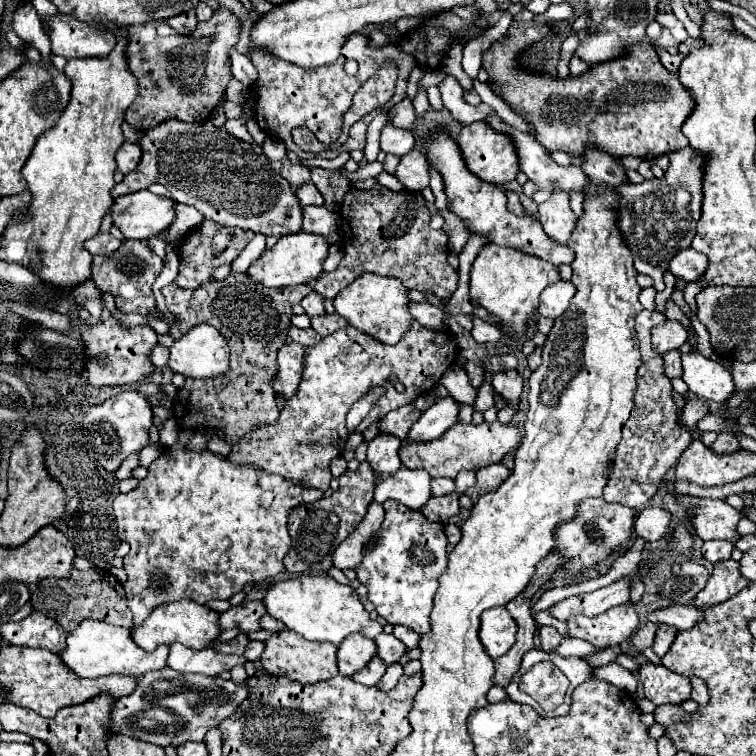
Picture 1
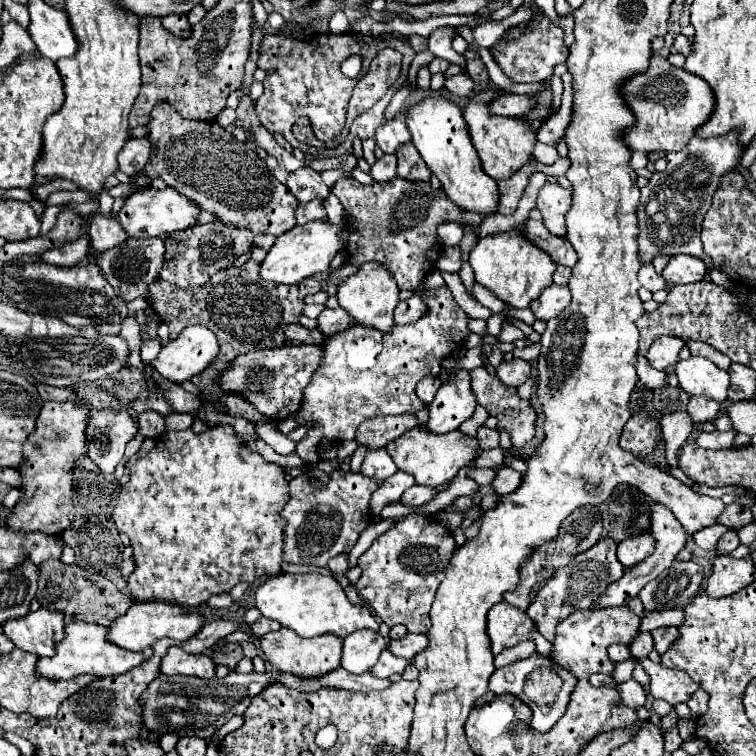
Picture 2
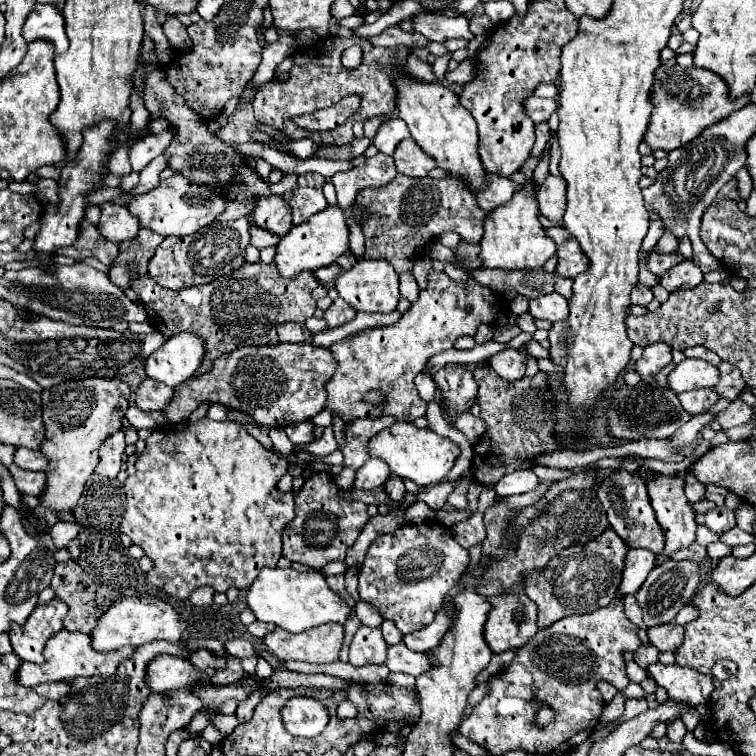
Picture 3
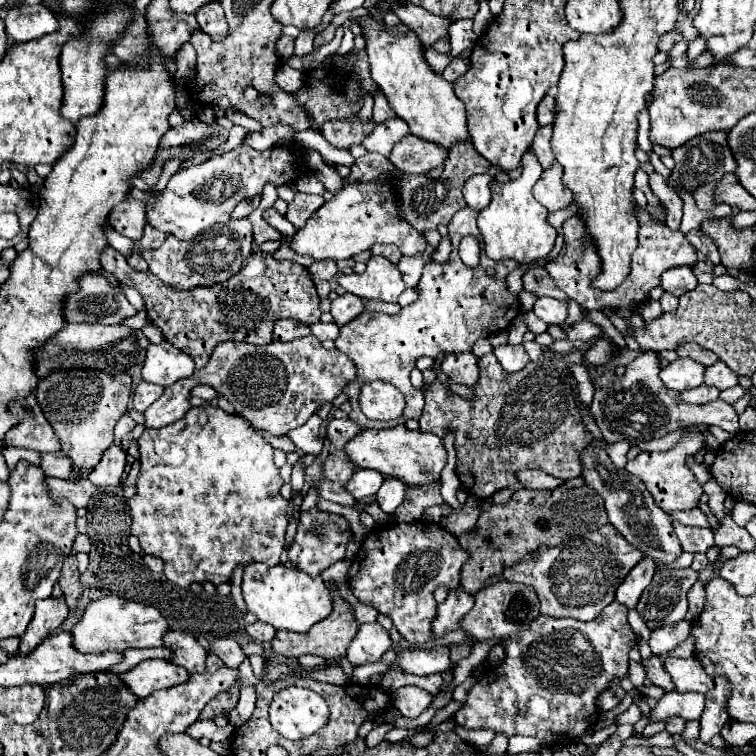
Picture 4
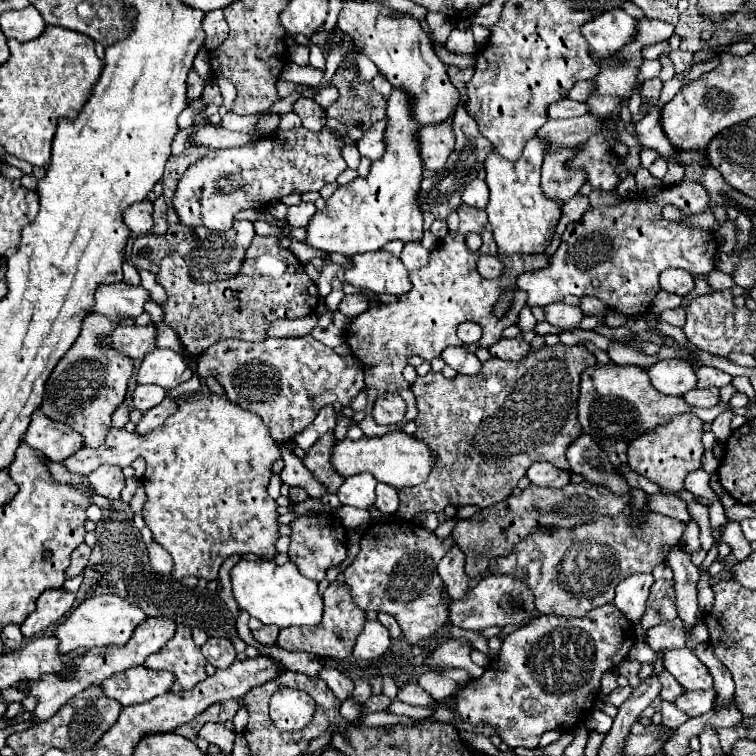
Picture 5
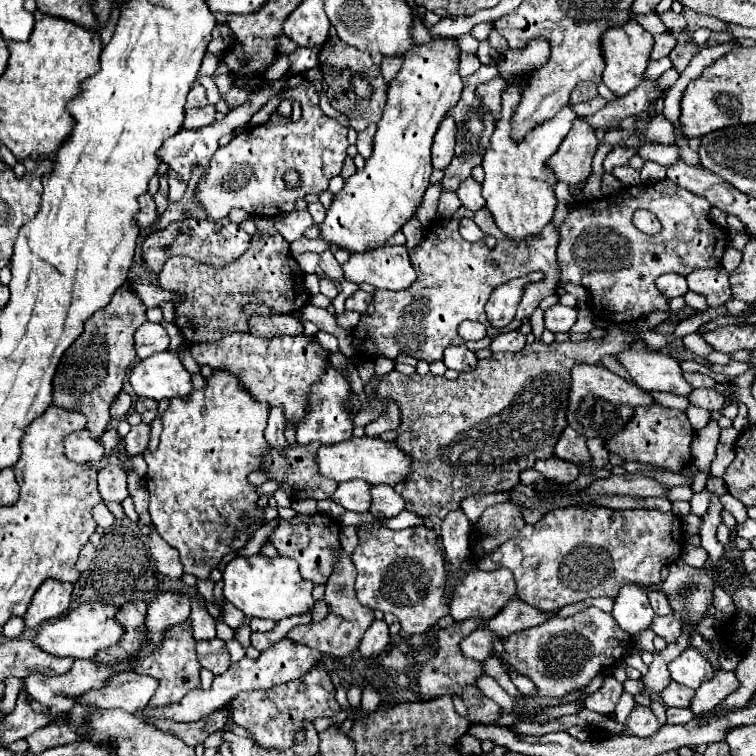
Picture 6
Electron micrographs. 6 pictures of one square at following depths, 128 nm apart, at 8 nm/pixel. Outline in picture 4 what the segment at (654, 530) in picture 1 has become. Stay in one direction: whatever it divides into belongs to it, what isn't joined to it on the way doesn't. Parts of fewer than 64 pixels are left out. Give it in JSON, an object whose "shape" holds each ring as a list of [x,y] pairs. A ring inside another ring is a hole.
{"shape":[[[650,556],[640,560],[640,564],[636,564],[636,568],[632,568],[632,572],[628,572],[624,582],[616,590],[616,600],[628,608],[634,608],[640,594],[644,592],[644,588],[652,582],[654,572],[656,572],[656,562]]]}

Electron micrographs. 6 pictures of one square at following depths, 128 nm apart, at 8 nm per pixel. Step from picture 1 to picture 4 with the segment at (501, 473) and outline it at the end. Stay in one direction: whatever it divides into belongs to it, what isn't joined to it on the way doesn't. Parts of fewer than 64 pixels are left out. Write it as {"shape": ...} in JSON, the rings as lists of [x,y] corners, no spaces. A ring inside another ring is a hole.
{"shape":[[[522,470],[516,472],[516,480],[526,490],[552,490],[562,484],[562,480],[542,472],[542,470]]]}

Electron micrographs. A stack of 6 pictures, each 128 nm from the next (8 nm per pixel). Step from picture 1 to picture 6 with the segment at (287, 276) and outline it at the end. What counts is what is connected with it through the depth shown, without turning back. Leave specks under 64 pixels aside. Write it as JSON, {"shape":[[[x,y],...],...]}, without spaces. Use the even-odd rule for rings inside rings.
{"shape":[[[434,40],[432,44],[422,44],[414,48],[404,58],[402,70],[388,84],[388,102],[382,120],[378,122],[378,132],[374,136],[374,152],[366,160],[366,168],[352,174],[346,180],[344,188],[338,194],[334,194],[332,206],[326,210],[326,218],[320,224],[320,240],[328,242],[330,248],[344,248],[348,252],[374,250],[378,246],[384,246],[390,236],[400,232],[404,222],[416,218],[418,206],[422,204],[422,196],[430,186],[428,178],[432,172],[432,138],[448,108],[452,108],[460,100],[460,92],[464,88],[462,78],[458,74],[458,54],[460,50],[452,40]]]}

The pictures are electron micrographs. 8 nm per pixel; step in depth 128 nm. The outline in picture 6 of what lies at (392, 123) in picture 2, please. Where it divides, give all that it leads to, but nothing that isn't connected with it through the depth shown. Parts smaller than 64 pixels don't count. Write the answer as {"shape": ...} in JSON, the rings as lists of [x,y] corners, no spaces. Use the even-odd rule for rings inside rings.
{"shape":[[[370,124],[366,130],[362,130],[358,134],[358,154],[362,154],[364,158],[372,156],[372,148],[374,148],[374,134],[376,134],[376,124]]]}

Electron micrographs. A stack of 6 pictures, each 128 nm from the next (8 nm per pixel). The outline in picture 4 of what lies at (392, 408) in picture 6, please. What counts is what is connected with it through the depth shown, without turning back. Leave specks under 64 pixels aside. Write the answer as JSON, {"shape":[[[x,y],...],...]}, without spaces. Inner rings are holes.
{"shape":[[[462,208],[460,212],[456,212],[456,216],[452,218],[452,222],[448,224],[448,234],[450,234],[450,242],[452,242],[452,254],[450,254],[450,262],[446,266],[440,266],[436,262],[430,262],[424,266],[424,276],[420,278],[420,296],[414,304],[410,306],[404,306],[398,314],[394,316],[388,316],[388,314],[382,314],[382,312],[370,312],[370,310],[364,310],[360,316],[356,316],[352,322],[348,322],[344,328],[340,328],[340,336],[336,338],[336,348],[340,352],[344,352],[348,358],[352,358],[354,366],[356,366],[356,380],[348,382],[344,386],[344,394],[348,396],[348,402],[352,404],[352,418],[358,420],[359,424],[369,428],[372,424],[373,426],[380,427],[382,423],[371,423],[360,410],[358,406],[358,394],[360,394],[360,386],[364,382],[372,382],[372,380],[382,380],[382,382],[390,382],[394,384],[406,398],[406,408],[402,412],[400,418],[388,422],[392,426],[396,424],[404,424],[406,420],[410,418],[420,418],[422,414],[422,408],[424,408],[424,394],[420,390],[416,390],[412,384],[410,384],[410,372],[416,364],[416,360],[420,356],[438,356],[438,352],[470,352],[474,342],[478,338],[486,338],[498,330],[506,330],[510,326],[510,322],[522,312],[520,308],[520,302],[518,302],[518,296],[510,294],[508,288],[506,288],[506,280],[504,278],[490,278],[486,276],[486,266],[512,266],[512,260],[500,260],[500,262],[494,262],[490,260],[484,252],[480,254],[480,266],[478,268],[466,268],[458,256],[458,244],[464,236],[472,234],[472,236],[478,236],[480,244],[482,244],[482,236],[480,236],[480,230],[476,226],[476,218],[478,218],[478,212],[472,210],[472,208]]]}

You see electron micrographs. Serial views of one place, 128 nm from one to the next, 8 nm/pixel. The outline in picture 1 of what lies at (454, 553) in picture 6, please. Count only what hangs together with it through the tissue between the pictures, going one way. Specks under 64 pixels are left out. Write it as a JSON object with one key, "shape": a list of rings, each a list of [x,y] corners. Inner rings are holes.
{"shape":[[[382,632],[374,638],[374,642],[376,642],[376,656],[380,656],[380,660],[384,660],[386,666],[398,662],[406,650],[406,646],[394,634]]]}

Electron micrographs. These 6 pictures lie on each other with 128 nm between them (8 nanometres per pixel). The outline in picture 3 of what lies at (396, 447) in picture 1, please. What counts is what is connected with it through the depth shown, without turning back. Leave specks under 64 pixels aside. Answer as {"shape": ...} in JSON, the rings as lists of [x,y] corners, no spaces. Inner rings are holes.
{"shape":[[[370,458],[362,468],[356,470],[354,488],[374,490],[374,488],[382,486],[382,484],[388,480],[388,476],[390,476],[390,472],[388,472],[388,464],[384,464],[384,460]]]}

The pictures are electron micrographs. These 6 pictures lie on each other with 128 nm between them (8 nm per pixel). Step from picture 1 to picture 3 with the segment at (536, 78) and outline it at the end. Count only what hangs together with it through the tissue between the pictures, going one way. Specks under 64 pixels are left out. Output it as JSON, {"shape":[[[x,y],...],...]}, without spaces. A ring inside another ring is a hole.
{"shape":[[[662,64],[654,72],[654,86],[650,92],[652,100],[652,118],[644,134],[644,142],[652,150],[676,150],[690,140],[694,140],[706,126],[730,116],[734,110],[740,110],[744,104],[750,102],[750,94],[740,100],[728,98],[728,88],[724,80],[720,80],[714,72],[704,68],[682,68],[678,64],[668,66]]]}

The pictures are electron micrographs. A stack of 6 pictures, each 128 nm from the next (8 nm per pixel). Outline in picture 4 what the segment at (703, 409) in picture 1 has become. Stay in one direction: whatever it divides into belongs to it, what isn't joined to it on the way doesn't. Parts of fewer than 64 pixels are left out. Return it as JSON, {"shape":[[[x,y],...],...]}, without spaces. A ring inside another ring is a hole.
{"shape":[[[698,386],[698,388],[690,388],[690,390],[684,390],[680,394],[680,398],[688,404],[708,404],[708,402],[714,402],[718,400],[718,390],[716,388],[710,388],[710,386]]]}

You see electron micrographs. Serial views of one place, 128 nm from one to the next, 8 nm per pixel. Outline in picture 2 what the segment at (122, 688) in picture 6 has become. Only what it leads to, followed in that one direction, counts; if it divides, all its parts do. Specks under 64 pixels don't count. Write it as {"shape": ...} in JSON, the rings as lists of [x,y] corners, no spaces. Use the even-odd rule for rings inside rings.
{"shape":[[[178,646],[168,648],[168,652],[162,658],[160,664],[160,672],[162,674],[180,674],[180,676],[198,676],[198,678],[214,678],[216,676],[216,664],[210,656],[200,654],[200,656],[192,656],[188,652],[184,652]]]}

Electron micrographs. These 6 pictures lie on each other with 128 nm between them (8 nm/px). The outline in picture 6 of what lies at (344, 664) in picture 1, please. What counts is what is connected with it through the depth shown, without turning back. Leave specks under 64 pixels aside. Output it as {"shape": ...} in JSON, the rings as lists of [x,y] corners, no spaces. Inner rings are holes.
{"shape":[[[374,620],[374,622],[370,624],[370,628],[364,632],[358,650],[360,650],[362,658],[378,656],[380,652],[384,652],[384,648],[388,646],[388,642],[390,642],[390,636],[388,636],[388,626],[386,626],[386,622]]]}

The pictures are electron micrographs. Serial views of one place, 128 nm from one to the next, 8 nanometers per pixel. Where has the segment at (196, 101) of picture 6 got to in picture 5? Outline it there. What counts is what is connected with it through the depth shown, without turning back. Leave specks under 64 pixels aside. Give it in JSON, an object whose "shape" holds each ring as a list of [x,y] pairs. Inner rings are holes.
{"shape":[[[192,68],[192,72],[188,74],[188,100],[200,98],[202,88],[204,88],[204,80],[198,76],[196,68]]]}

